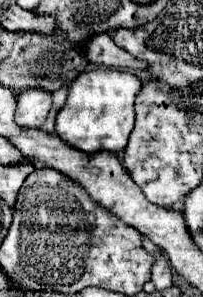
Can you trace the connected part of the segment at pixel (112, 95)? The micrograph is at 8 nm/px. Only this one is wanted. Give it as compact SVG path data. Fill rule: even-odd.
M91 69L79 73L69 87L69 95L63 109L57 113L55 131L59 133L61 139L71 143L71 147L81 149L85 153L123 151L135 121L133 101L141 87L143 87L141 79L129 71Z

